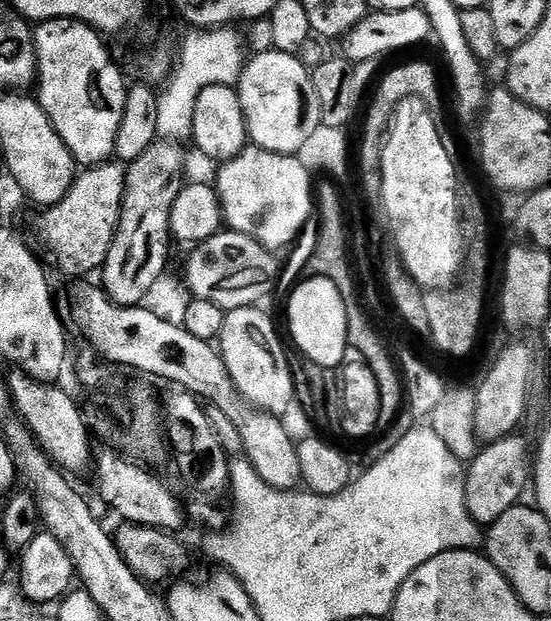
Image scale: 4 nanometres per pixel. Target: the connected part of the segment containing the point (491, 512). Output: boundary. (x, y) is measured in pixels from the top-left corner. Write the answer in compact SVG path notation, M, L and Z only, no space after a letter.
M518 434L511 435L508 439L502 439L496 443L488 444L480 450L474 459L470 460L465 474L465 505L471 514L471 520L480 525L490 525L501 517L501 513L509 513L520 502L523 490L529 487L529 451L527 455L526 443L519 439Z

